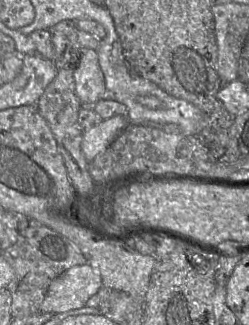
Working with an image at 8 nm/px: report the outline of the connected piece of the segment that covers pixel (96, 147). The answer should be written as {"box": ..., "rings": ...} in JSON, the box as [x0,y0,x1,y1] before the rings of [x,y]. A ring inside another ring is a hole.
{"box":[81,116,130,162],"rings":[[[114,116],[83,131],[81,151],[87,162],[104,152],[130,124],[127,116]]]}

